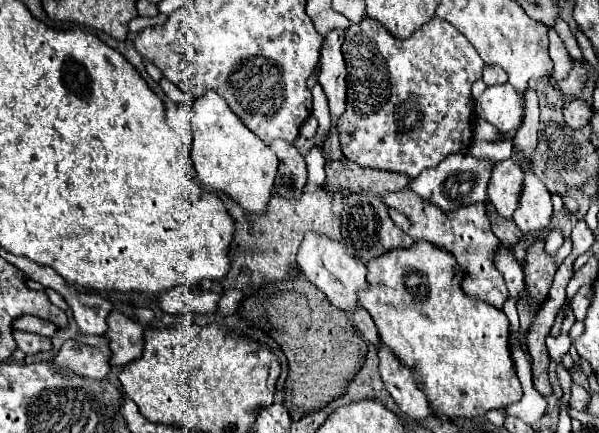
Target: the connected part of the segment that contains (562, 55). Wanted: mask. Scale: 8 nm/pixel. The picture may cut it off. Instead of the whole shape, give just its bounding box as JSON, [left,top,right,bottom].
[549,30,571,82]

